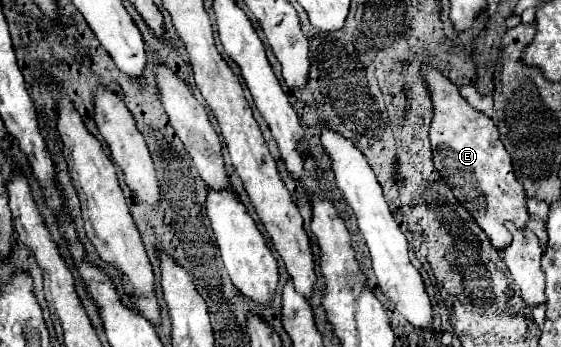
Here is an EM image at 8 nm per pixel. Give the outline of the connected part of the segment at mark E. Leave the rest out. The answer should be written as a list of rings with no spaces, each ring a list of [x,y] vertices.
[[[421,66],[421,70],[425,74],[425,80],[429,82],[435,108],[431,122],[433,164],[441,178],[451,186],[453,196],[457,196],[463,206],[467,204],[465,208],[489,236],[491,246],[495,250],[503,250],[511,240],[509,230],[505,228],[505,220],[513,220],[517,228],[525,228],[529,218],[525,188],[513,174],[511,156],[499,140],[497,126],[489,116],[470,106],[459,94],[459,88],[451,84],[439,70],[431,66]]]

